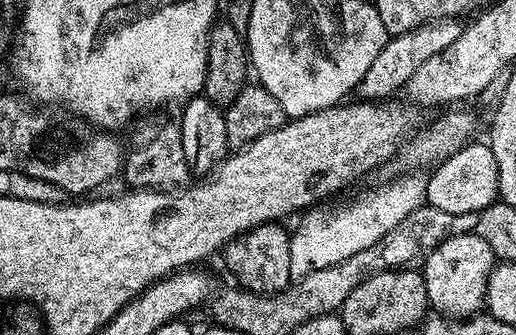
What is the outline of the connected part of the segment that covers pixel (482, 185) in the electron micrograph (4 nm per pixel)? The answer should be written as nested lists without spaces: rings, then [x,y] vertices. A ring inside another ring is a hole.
[[[476,144],[463,145],[459,151],[445,157],[431,170],[433,173],[426,177],[424,187],[424,200],[427,204],[438,207],[438,211],[450,211],[454,215],[462,215],[462,211],[480,214],[487,205],[497,200],[500,184],[494,151],[491,144]]]

